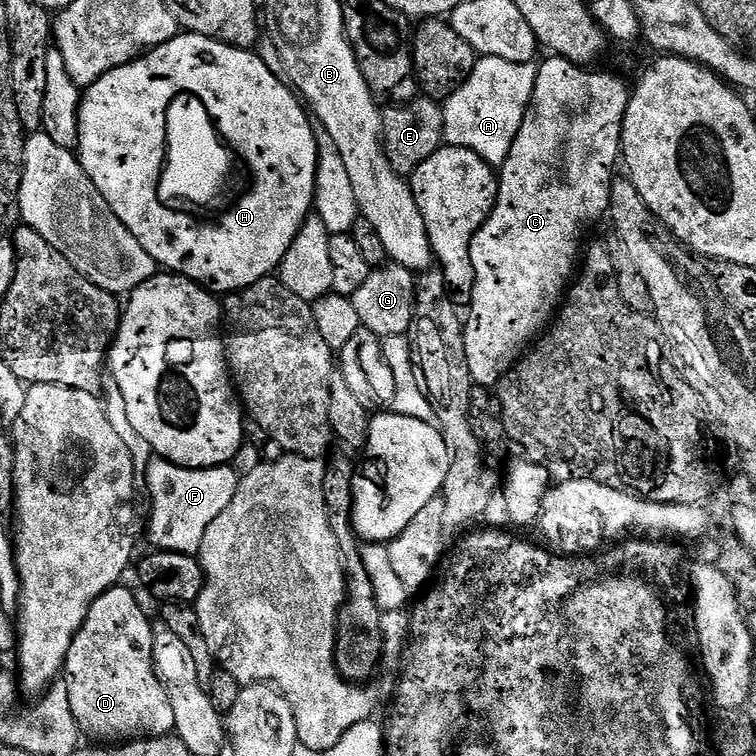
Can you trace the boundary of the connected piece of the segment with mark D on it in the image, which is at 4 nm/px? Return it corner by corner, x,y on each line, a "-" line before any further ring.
124,587
111,588
94,602
82,630
72,643
66,665
70,708
77,726
85,737
92,739
89,741
104,746
119,746
133,740
152,740
155,736
170,736
176,731
174,706
170,706
170,698
156,677
156,663
152,657
153,621
148,621
135,594

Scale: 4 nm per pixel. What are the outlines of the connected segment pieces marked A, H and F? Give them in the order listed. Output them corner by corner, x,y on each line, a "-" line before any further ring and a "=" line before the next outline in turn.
480,56
473,66
472,73
464,80
464,84
447,100
443,101
444,109
444,144
453,148
469,148
474,154
481,156
487,164
502,166
510,154
510,146
514,146
514,138
524,121
528,103
532,100
536,85
535,63
519,64
506,62
506,58
=
185,31
128,64
102,74
102,78
98,78
98,82
91,84
83,93
80,101
78,159
90,182
94,182
102,198
106,198
110,210
118,214
126,230
130,230
130,234
142,242
146,254
150,254
161,269
183,276
185,281
207,288
213,294
231,294
259,280
269,279
279,269
305,218
313,211
318,170
318,146
313,125
301,97
283,79
275,77
255,51
235,48
232,44
=
153,458
146,469
148,492
152,495
150,532
157,549
165,552
199,553
202,538
210,524
230,502
240,484
235,467
183,468
168,460

